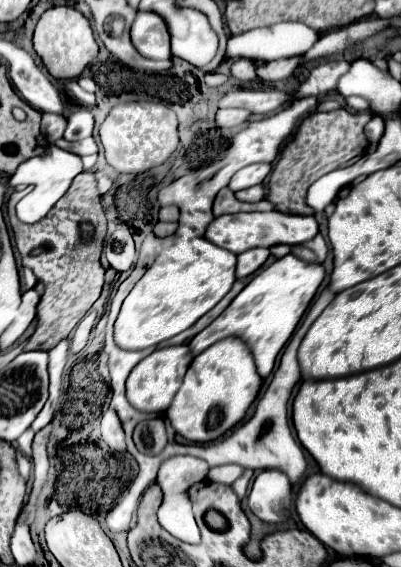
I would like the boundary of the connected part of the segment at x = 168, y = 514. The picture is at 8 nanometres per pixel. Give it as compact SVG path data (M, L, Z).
M185 455L185 457L171 457L171 459L161 463L161 469L159 469L159 475L157 475L157 485L163 491L163 503L161 503L159 511L157 511L157 517L159 517L161 527L165 527L179 541L185 541L185 543L199 543L201 541L199 527L195 523L193 511L191 511L191 499L189 499L187 491L197 481L203 481L207 477L207 473L209 473L207 463L201 461L201 459L189 457L189 455Z

